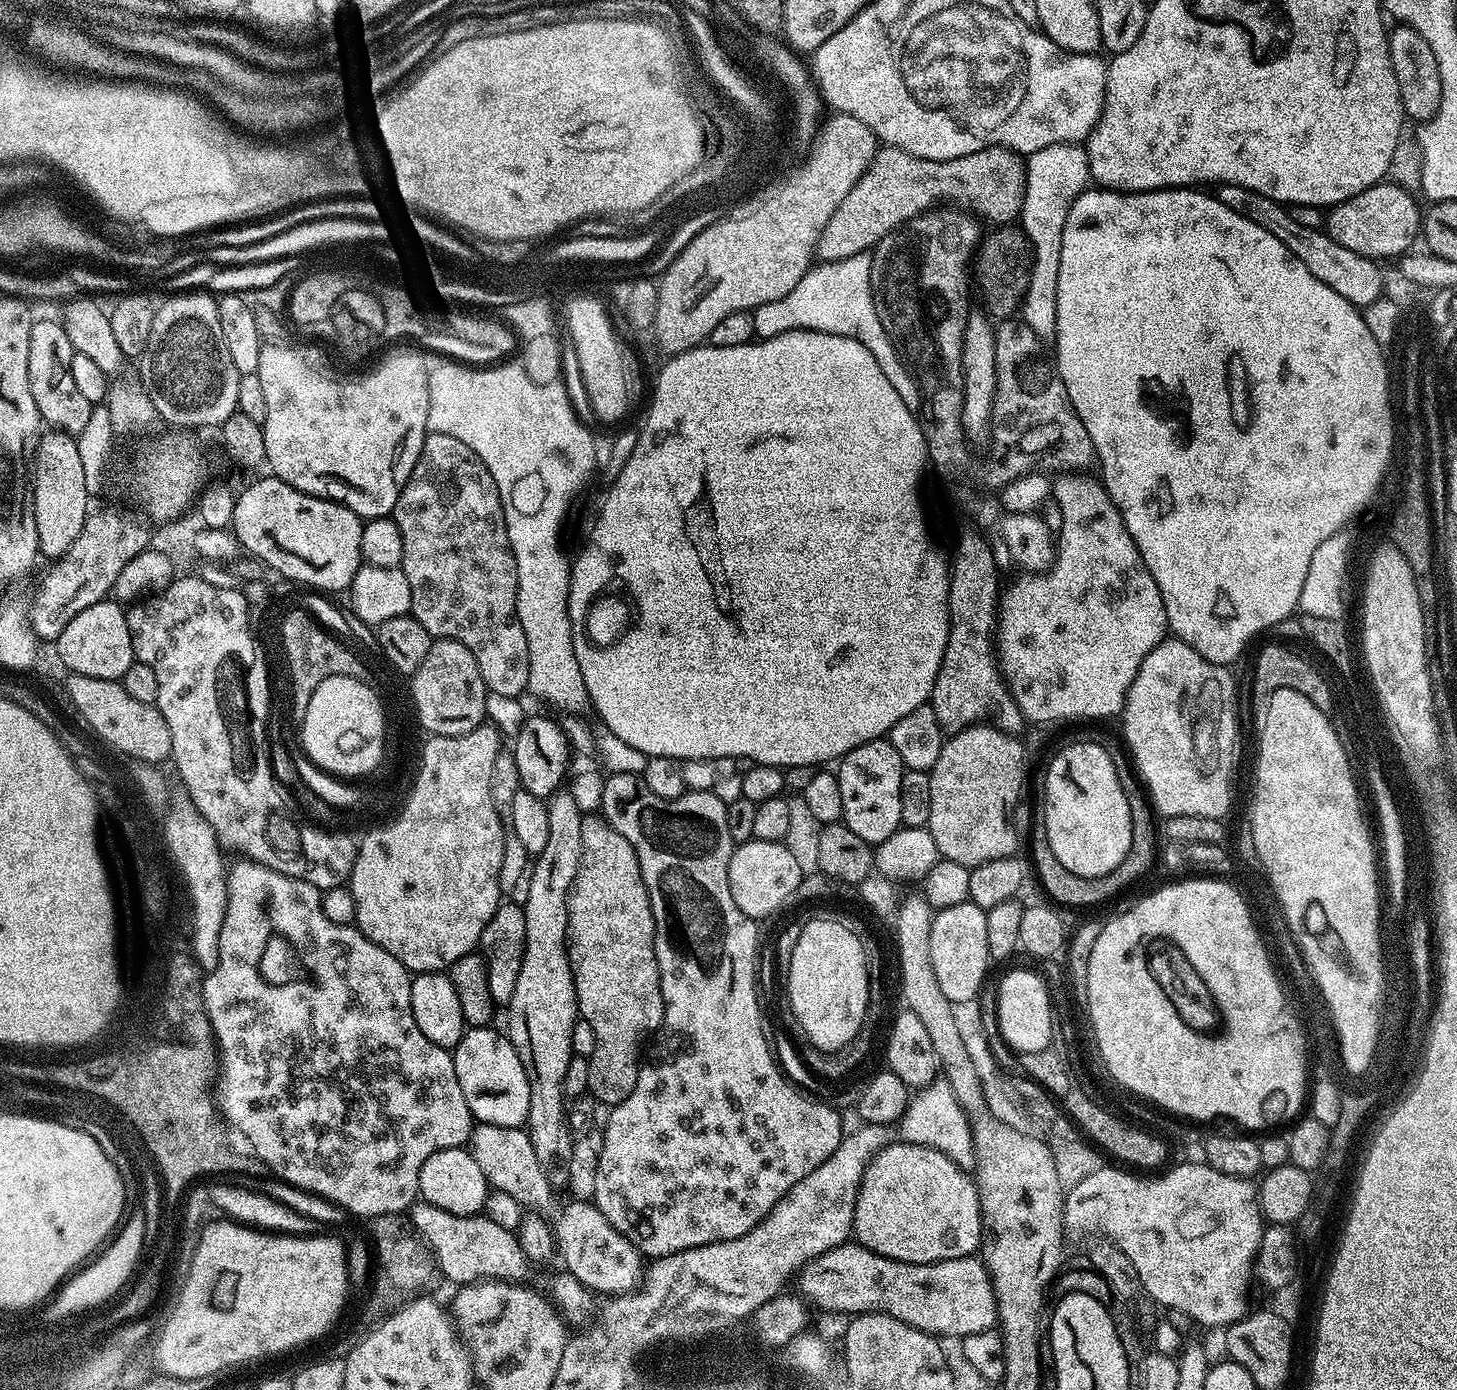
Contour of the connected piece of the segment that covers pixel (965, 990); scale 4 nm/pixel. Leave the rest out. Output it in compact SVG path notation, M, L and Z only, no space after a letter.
M965 902L962 904L952 904L948 907L941 907L939 911L932 917L932 929L930 930L930 962L934 966L934 978L938 978L938 987L942 989L942 994L946 994L946 998L950 998L953 1004L966 1003L977 999L980 987L984 984L984 975L988 972L988 964L990 965L990 957L988 955L988 943L986 942L986 911L979 908L977 904Z

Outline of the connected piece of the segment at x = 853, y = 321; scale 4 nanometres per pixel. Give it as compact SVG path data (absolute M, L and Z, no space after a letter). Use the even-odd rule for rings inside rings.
M871 251L859 252L841 260L817 263L809 268L798 286L786 294L786 298L778 298L778 302L766 302L752 312L754 330L760 340L769 340L778 334L805 328L811 332L838 334L862 342L862 346L870 346L870 350L874 350L874 358L878 366L882 366L882 374L886 374L886 378L890 378L890 386L902 394L902 402L914 410L914 390L920 390L920 387L892 345L882 322L878 322L870 290L871 265Z

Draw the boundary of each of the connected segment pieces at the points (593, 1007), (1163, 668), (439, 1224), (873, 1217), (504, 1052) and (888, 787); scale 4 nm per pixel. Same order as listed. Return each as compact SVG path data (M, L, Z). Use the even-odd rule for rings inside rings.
M600 814L582 815L582 858L578 866L578 874L574 878L572 889L568 895L568 960L570 961L570 970L576 987L576 1007L579 1015L586 1022L590 1022L596 1039L594 1054L588 1057L588 1092L601 1105L615 1106L628 1097L630 1090L634 1090L634 1086L638 1082L638 1070L642 1063L642 1049L649 1037L664 1022L664 999L660 989L658 958L656 957L656 923L654 922L654 914L646 890L646 882L642 878L642 870L638 866L638 854L634 854L634 846L630 846L630 842L626 842L626 838L622 838L622 834L618 834L618 830L614 830L614 826L610 826L610 822Z
M1165 638L1142 662L1140 672L1134 678L1134 682L1128 691L1128 697L1124 700L1124 740L1127 751L1134 761L1135 771L1150 797L1150 803L1161 817L1177 816L1178 814L1198 814L1202 818L1214 818L1224 820L1227 812L1232 808L1232 775L1236 772L1236 684L1232 681L1232 676L1228 673L1229 669L1223 664L1215 664L1202 654L1198 654L1186 642L1175 638Z
M420 1200L410 1209L410 1223L432 1250L439 1271L459 1285L477 1283L483 1279L518 1282L530 1268L530 1262L525 1258L515 1232L495 1225L486 1215L454 1215Z
M889 1142L864 1171L852 1231L872 1252L907 1264L973 1255L982 1239L975 1179L938 1150Z
M489 1026L465 1031L452 1052L454 1074L458 1074L458 1086L466 1094L466 1106L470 1106L473 1121L503 1128L524 1128L530 1110L530 1082L507 1035L494 1029Z
M888 738L871 740L850 750L839 761L836 777L842 790L842 822L869 846L882 843L901 827L902 774L906 771L902 758Z

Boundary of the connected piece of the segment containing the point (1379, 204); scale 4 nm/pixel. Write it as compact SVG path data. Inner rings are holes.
M1381 182L1372 188L1354 194L1354 198L1333 204L1326 212L1326 231L1338 246L1354 250L1373 258L1393 256L1399 258L1407 253L1417 233L1422 228L1422 210L1416 206L1413 193L1397 184Z

